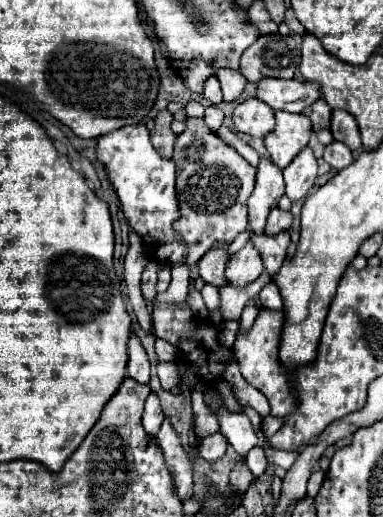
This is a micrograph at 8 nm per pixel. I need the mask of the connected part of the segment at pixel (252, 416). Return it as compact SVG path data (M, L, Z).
M245 406L243 408L243 412L249 417L254 432L256 433L258 439L263 442L264 444L268 445L269 447L271 447L268 443L268 439L265 436L265 434L262 432L261 430L261 423L262 423L262 419L260 418L259 414L256 413L256 411L254 409L252 409L249 406Z

